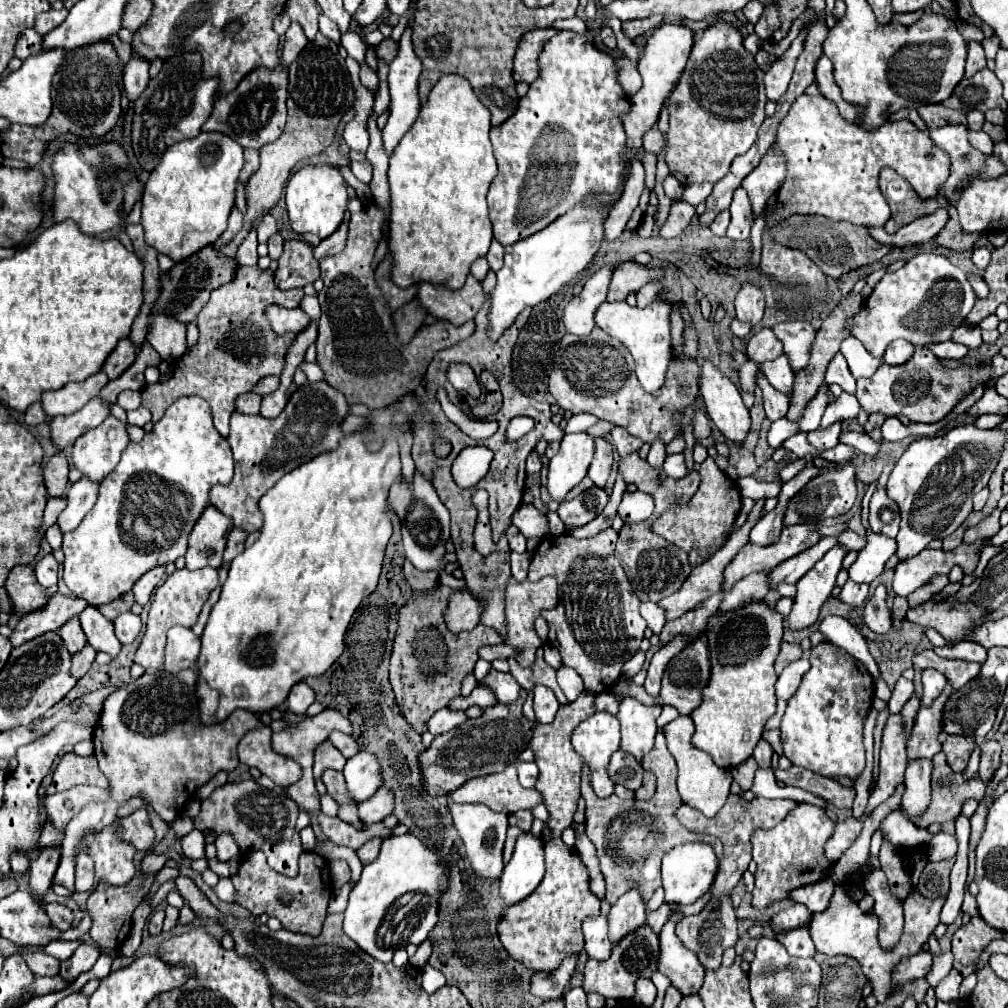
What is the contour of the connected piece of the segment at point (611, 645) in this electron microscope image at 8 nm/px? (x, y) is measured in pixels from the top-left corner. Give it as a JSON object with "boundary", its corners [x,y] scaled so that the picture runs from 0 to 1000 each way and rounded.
{"boundary":[[[607,524],[577,536],[563,528],[556,532],[544,530],[534,540],[524,565],[524,575],[528,577],[546,569],[552,571],[554,601],[550,605],[540,605],[538,609],[546,621],[544,637],[556,645],[560,661],[565,661],[575,669],[579,685],[585,688],[597,688],[609,683],[619,657],[635,645],[641,625],[641,615],[633,607],[635,595],[615,558],[609,554],[611,534],[613,528]]]}

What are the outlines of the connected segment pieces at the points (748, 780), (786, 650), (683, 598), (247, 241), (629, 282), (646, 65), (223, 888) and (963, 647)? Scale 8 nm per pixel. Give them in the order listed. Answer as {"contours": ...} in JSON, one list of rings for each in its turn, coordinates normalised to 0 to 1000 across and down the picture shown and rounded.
{"contours":[[[[744,750],[744,752],[742,752],[742,754],[738,754],[736,758],[728,760],[724,766],[726,766],[728,774],[736,780],[736,784],[742,784],[742,782],[746,780],[746,772],[748,772],[750,762],[752,762],[752,758],[750,758],[750,756],[748,756],[748,752]]],[[[776,637],[776,641],[774,641],[774,649],[772,649],[770,659],[768,659],[770,669],[776,669],[776,665],[778,665],[784,657],[788,657],[788,655],[792,655],[792,653],[796,653],[796,643],[794,643],[792,639]]],[[[754,494],[754,496],[750,496],[750,500],[748,500],[748,504],[746,504],[746,508],[742,510],[742,516],[738,518],[738,522],[734,522],[734,524],[730,524],[724,532],[722,532],[722,538],[710,548],[710,550],[706,550],[706,554],[702,554],[702,556],[698,556],[696,560],[692,560],[692,562],[688,562],[687,563],[687,567],[685,567],[685,571],[679,575],[679,579],[677,579],[677,583],[671,587],[671,589],[667,589],[667,591],[663,591],[663,593],[659,593],[657,597],[655,597],[655,601],[661,605],[661,615],[669,615],[669,613],[675,613],[677,609],[681,609],[681,607],[685,607],[685,605],[688,605],[692,599],[696,599],[700,593],[704,593],[706,589],[710,589],[710,587],[714,587],[714,583],[718,581],[718,563],[724,560],[724,556],[732,550],[732,546],[738,542],[738,538],[742,538],[742,530],[744,530],[744,526],[746,526],[746,522],[756,514],[756,504],[758,504],[759,495]]],[[[266,209],[260,211],[260,213],[256,216],[254,221],[251,223],[248,230],[246,230],[246,234],[242,236],[242,240],[240,240],[238,244],[236,244],[236,250],[234,250],[234,256],[236,256],[236,260],[238,260],[240,264],[254,264],[254,260],[256,260],[255,225],[262,216],[262,214],[266,211],[267,211]]],[[[617,260],[609,266],[607,278],[603,284],[603,294],[601,300],[611,300],[611,298],[621,298],[623,290],[631,290],[637,282],[645,278],[655,278],[657,268],[643,268],[631,260]]],[[[657,24],[643,38],[639,54],[635,56],[635,62],[633,62],[633,71],[637,75],[637,87],[633,89],[633,93],[625,95],[627,109],[625,109],[625,113],[619,115],[619,127],[623,133],[623,167],[625,167],[625,159],[631,155],[631,149],[637,145],[639,131],[653,121],[655,107],[657,107],[659,99],[663,97],[669,81],[675,77],[675,73],[681,65],[685,48],[687,48],[687,30],[683,26]]],[[[218,871],[218,875],[214,877],[212,885],[214,885],[216,891],[222,893],[222,895],[234,895],[234,893],[236,893],[234,881],[232,881],[232,877],[228,875],[228,871]]],[[[960,635],[950,637],[944,643],[940,643],[940,641],[927,643],[927,647],[935,653],[952,653],[952,655],[964,655],[964,657],[968,655],[972,659],[978,655],[978,643],[972,641],[970,637],[960,637]]]]}

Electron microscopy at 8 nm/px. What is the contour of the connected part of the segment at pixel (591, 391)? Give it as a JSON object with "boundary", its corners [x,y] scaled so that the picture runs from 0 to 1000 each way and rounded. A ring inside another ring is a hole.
{"boundary":[[[589,325],[587,331],[579,333],[579,335],[567,333],[567,331],[562,331],[558,335],[556,345],[550,351],[550,363],[546,369],[544,385],[546,385],[546,391],[550,393],[552,401],[567,411],[583,409],[595,417],[603,417],[603,419],[623,427],[623,431],[635,435],[641,440],[649,440],[651,437],[657,437],[659,440],[663,440],[671,435],[671,425],[667,423],[667,407],[677,407],[679,403],[685,403],[692,395],[692,361],[690,359],[673,361],[669,357],[667,363],[663,365],[661,381],[653,387],[653,391],[651,393],[639,391],[635,387],[635,381],[631,379],[629,359],[627,359],[627,353],[623,351],[623,347],[619,347],[619,343],[615,343],[609,335],[603,335],[595,325]]]}

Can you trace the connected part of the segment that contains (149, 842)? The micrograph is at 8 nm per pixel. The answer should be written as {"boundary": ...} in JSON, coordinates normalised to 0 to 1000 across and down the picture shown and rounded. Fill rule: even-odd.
{"boundary":[[[137,802],[133,808],[121,812],[119,817],[123,819],[123,827],[127,827],[127,831],[131,831],[131,835],[135,835],[135,843],[143,845],[147,841],[149,843],[153,841],[155,827],[149,817],[149,808],[145,802]]]}

